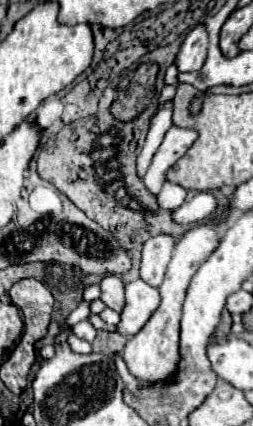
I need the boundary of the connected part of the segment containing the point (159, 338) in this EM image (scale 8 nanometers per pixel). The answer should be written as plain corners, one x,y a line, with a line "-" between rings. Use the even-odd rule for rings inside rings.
217,220
215,224
197,224
193,230
183,234
183,238
177,242
173,258
167,266
165,280
159,286
159,292
163,298
161,306
155,310
151,320
141,328
141,332
131,336
125,344
123,360
129,368
129,372
137,378
141,388
151,386
151,384
173,384
173,380
175,380
175,372
177,372
177,364
179,364
179,320
181,320
185,294
187,294
189,282
191,282
193,274
197,272
197,268
209,258
211,250
215,250
215,246
219,244
219,234
217,234
219,224
221,224
221,220

